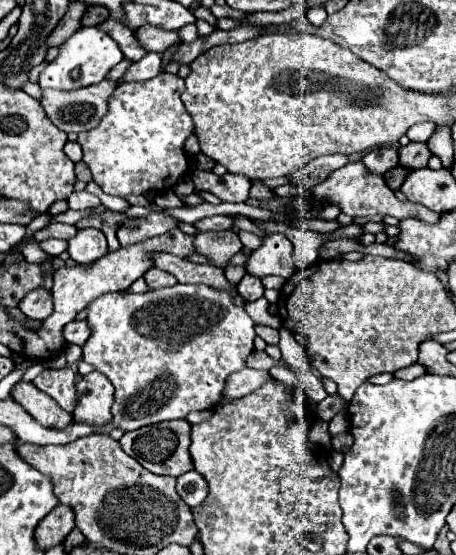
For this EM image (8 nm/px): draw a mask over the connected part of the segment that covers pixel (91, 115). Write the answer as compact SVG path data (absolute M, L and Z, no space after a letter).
M100 81L78 91L42 91L42 107L56 127L70 133L82 133L98 127L100 119L108 113L108 103L118 87L116 81Z

